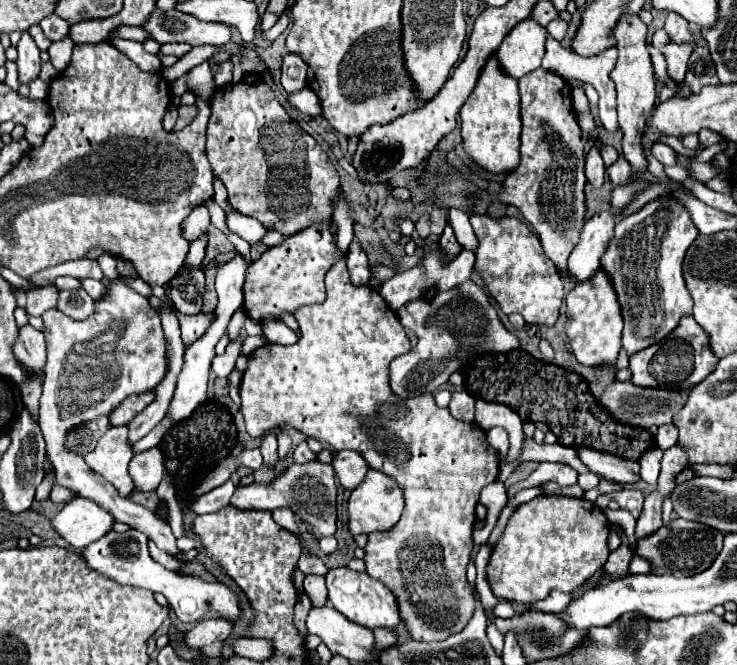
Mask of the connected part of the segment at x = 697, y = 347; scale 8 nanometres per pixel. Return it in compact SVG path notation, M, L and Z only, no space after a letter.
M686 316L680 320L680 326L666 340L630 356L630 380L632 384L644 388L674 386L676 390L690 390L698 382L702 382L716 368L716 364L718 358L712 356L706 332L698 326L698 322L692 316Z

